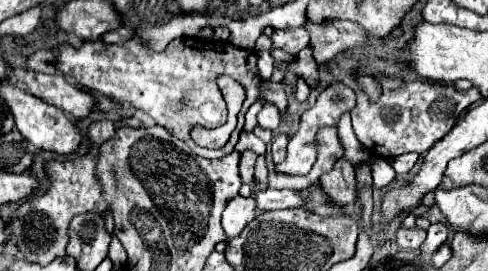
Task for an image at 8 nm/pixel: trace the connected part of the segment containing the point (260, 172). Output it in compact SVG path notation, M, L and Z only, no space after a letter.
M264 155L258 156L255 164L254 177L260 180L260 188L266 188L266 176L269 171L266 167L266 158Z

